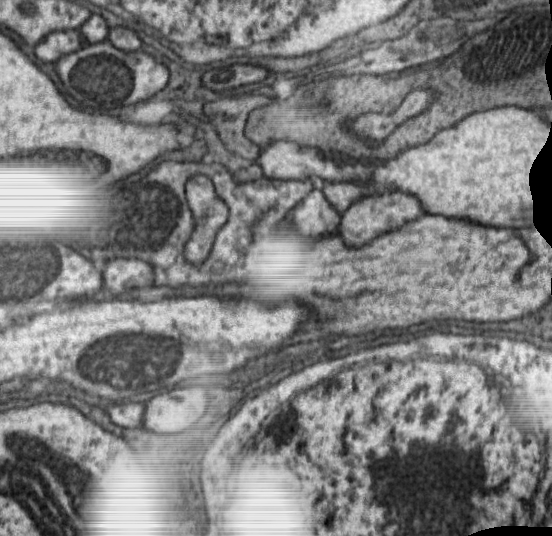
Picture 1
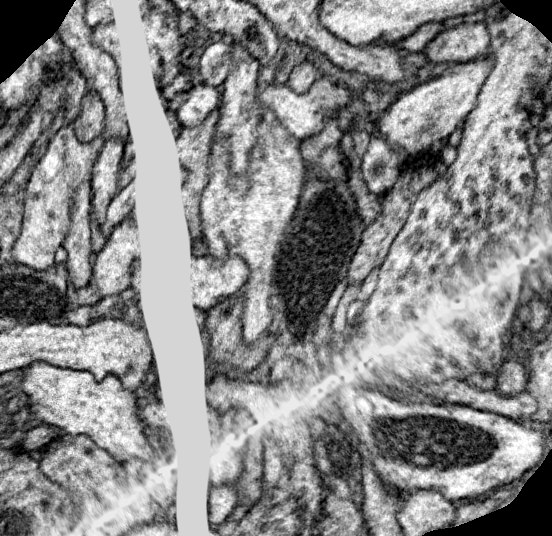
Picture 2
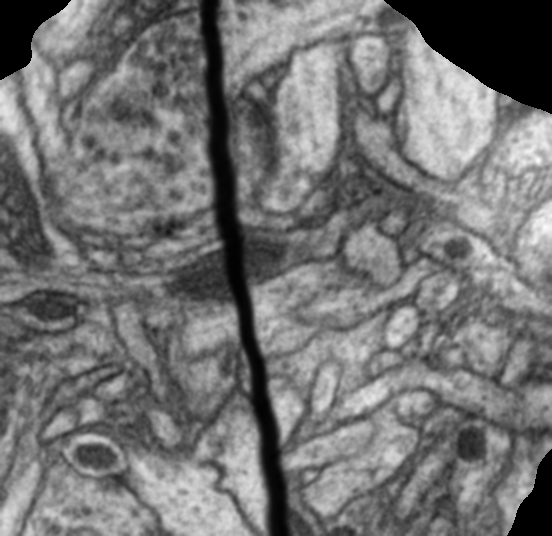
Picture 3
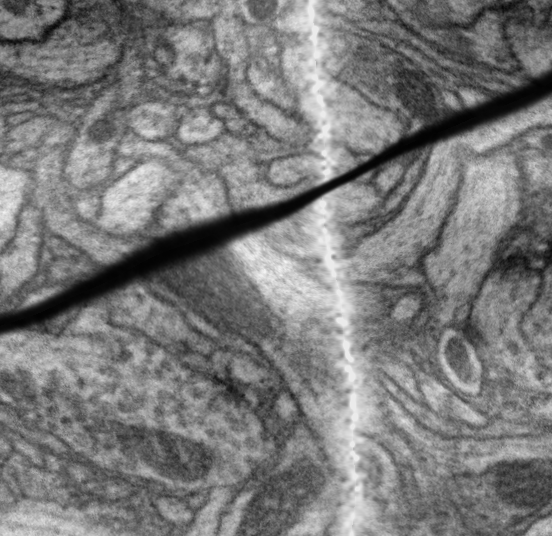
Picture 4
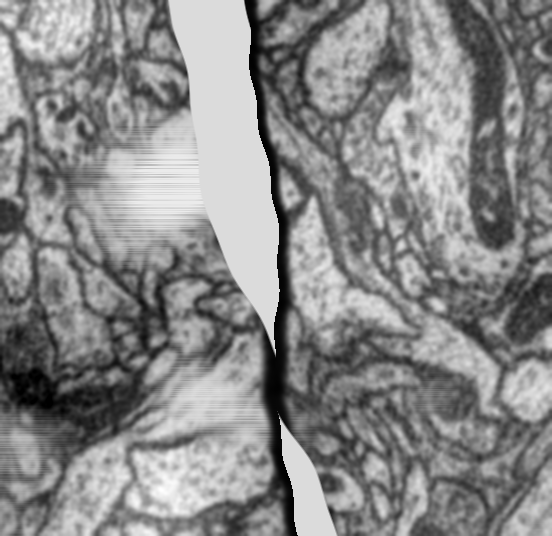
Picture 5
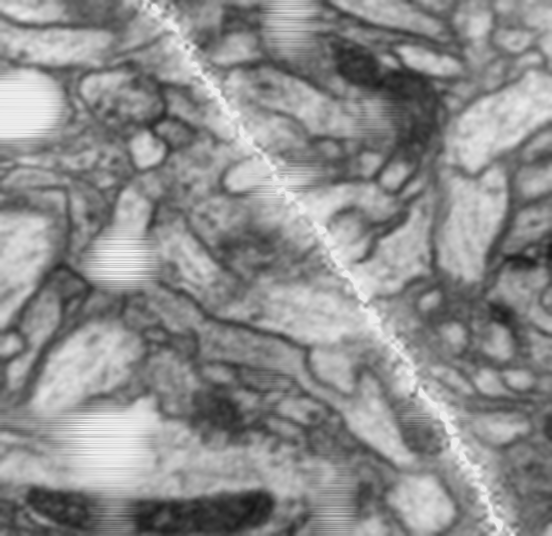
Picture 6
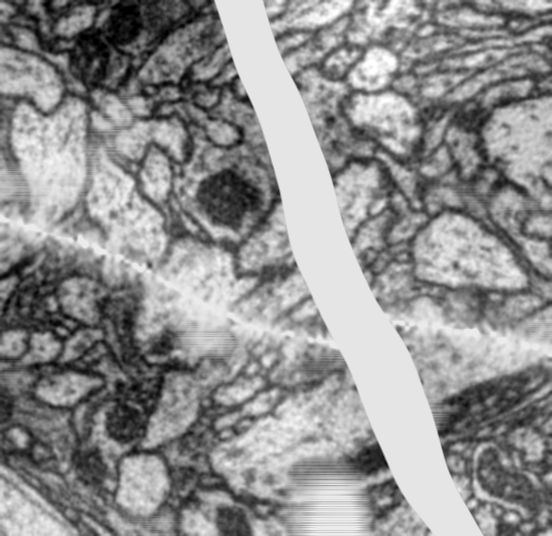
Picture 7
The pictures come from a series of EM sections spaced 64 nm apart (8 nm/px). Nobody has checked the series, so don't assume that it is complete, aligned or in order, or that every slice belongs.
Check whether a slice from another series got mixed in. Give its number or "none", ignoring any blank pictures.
1

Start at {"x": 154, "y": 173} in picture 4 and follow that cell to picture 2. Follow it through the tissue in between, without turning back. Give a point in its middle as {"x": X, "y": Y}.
{"x": 300, "y": 115}

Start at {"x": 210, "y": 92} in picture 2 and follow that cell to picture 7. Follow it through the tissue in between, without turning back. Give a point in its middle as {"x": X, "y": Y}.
{"x": 375, "y": 73}

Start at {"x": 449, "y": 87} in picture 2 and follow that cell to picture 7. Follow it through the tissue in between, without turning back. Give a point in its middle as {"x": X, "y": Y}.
{"x": 453, "y": 251}

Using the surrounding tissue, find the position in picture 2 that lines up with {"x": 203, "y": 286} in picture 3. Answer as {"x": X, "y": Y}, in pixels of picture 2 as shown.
{"x": 297, "y": 307}

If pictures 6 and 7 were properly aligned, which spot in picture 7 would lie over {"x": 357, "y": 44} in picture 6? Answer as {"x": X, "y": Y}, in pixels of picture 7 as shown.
{"x": 118, "y": 4}

